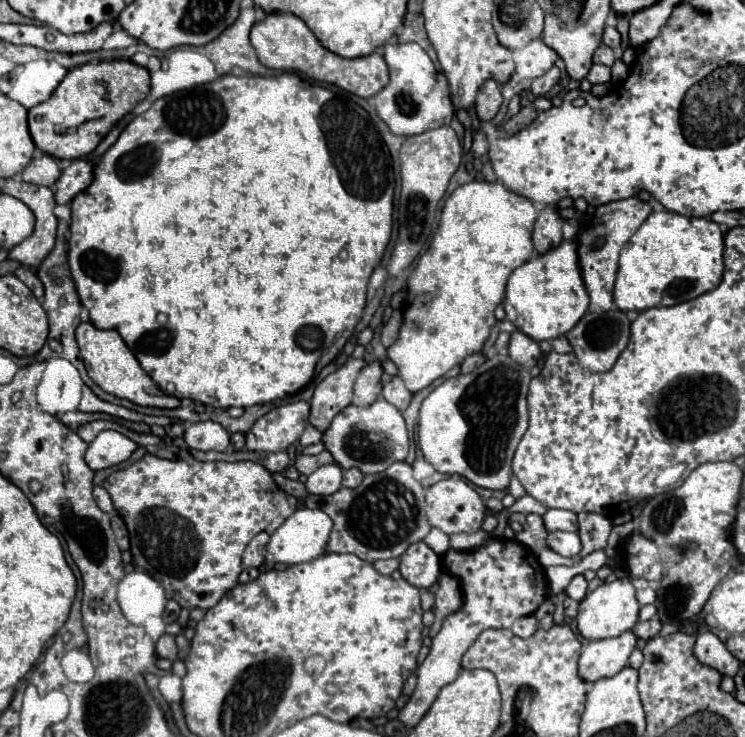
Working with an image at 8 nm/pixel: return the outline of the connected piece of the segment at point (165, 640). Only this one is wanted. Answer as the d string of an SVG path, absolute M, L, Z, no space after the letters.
M164 634L164 636L156 642L156 656L158 656L158 658L168 658L168 660L176 660L176 658L178 658L176 640L174 640L172 634Z

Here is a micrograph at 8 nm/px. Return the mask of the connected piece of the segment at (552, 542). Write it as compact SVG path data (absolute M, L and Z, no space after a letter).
M550 532L546 538L546 544L558 552L560 556L566 558L578 558L582 544L580 544L580 536L576 532Z

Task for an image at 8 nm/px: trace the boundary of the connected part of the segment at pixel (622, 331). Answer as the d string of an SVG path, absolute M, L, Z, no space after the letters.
M612 310L608 316L602 318L594 318L594 314L586 314L582 316L582 320L566 334L574 356L578 360L578 364L590 372L608 372L614 362L618 360L620 352L626 348L628 338L630 338L630 322L626 320L624 312L620 310Z

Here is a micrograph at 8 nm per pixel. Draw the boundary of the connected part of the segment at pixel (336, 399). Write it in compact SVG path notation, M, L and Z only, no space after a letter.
M348 360L342 368L328 374L314 390L310 400L310 424L320 432L326 432L330 420L342 412L342 408L352 404L352 386L360 370L364 368L364 360Z

